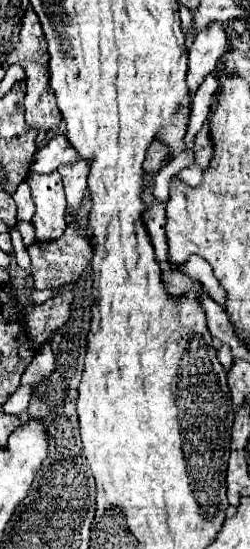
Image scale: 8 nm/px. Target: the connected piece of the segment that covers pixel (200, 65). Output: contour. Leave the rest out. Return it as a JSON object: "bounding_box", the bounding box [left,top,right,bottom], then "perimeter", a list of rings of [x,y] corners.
{"bounding_box":[188,21,228,93],"perimeter":[[[212,21],[210,25],[206,25],[202,31],[198,31],[194,35],[194,41],[188,49],[188,87],[190,87],[190,93],[194,93],[198,89],[198,85],[204,81],[204,77],[208,73],[214,73],[216,61],[226,51],[228,51],[228,33],[226,33],[226,27],[220,21]]]}

